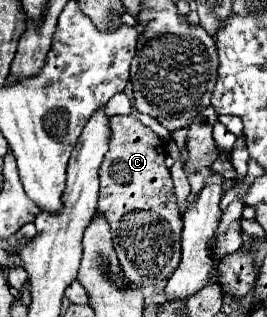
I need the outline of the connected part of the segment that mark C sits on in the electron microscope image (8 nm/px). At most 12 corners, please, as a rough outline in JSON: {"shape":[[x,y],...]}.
{"shape":[[113,116],[97,208],[125,278],[173,274],[183,220],[165,142]]}

